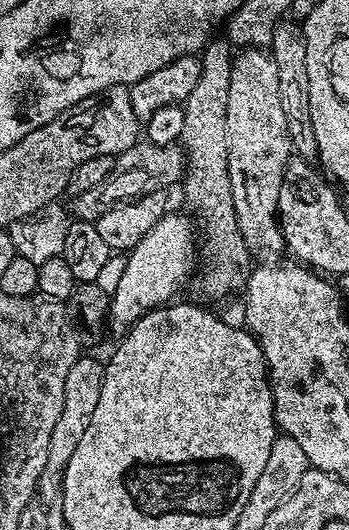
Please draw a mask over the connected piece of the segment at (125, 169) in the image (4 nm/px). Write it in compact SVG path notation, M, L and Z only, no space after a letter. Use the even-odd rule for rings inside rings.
M138 141L131 149L127 149L119 157L119 166L95 189L87 189L83 193L72 196L71 215L77 221L96 221L103 217L112 207L120 203L128 203L141 199L153 191L165 191L182 182L185 177L185 152L178 144L155 145L148 141Z

